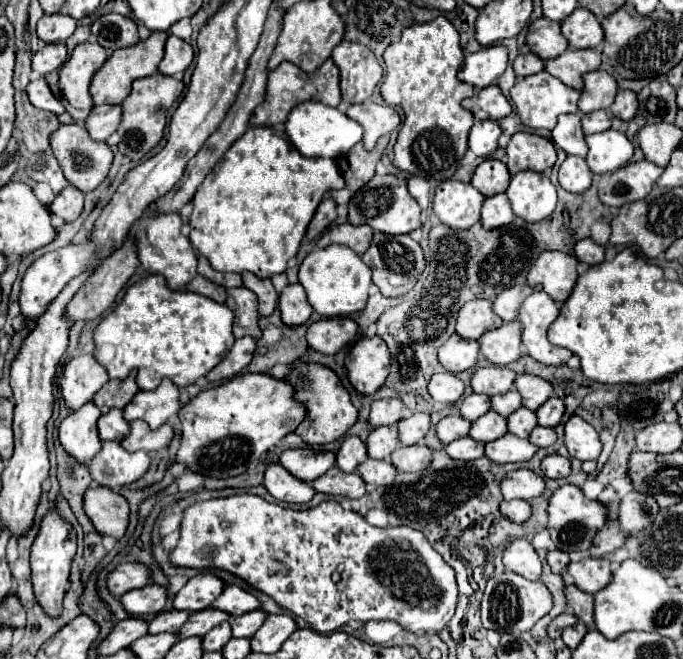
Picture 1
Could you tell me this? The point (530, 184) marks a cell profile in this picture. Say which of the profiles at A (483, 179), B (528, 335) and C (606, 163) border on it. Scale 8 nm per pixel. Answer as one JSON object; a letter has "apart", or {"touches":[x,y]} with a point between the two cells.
{"A":{"touches":[509,184]},"B":"apart","C":"apart"}

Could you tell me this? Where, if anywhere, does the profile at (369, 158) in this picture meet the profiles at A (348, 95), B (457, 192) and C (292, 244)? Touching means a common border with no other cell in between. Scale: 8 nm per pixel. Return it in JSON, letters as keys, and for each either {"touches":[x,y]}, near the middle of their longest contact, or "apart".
{"A":"apart","B":"apart","C":{"touches":[341,176]}}

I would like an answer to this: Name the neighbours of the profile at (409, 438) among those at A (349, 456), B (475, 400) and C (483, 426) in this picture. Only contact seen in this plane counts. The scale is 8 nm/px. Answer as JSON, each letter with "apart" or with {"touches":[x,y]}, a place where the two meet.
{"A":"apart","B":"apart","C":"apart"}

